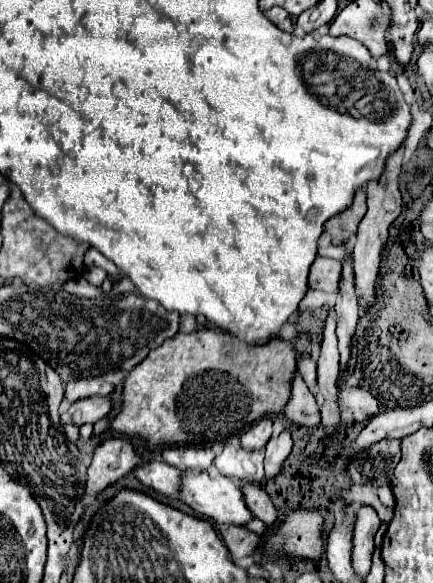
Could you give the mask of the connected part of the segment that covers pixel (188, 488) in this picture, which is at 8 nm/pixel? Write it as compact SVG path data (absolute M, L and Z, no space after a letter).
M185 470L183 472L183 478L181 478L181 502L185 502L197 514L213 520L215 524L239 524L239 526L243 526L245 522L249 522L253 518L249 508L245 506L243 492L239 490L239 486L235 486L225 476L209 478L205 470L201 470L201 472Z

